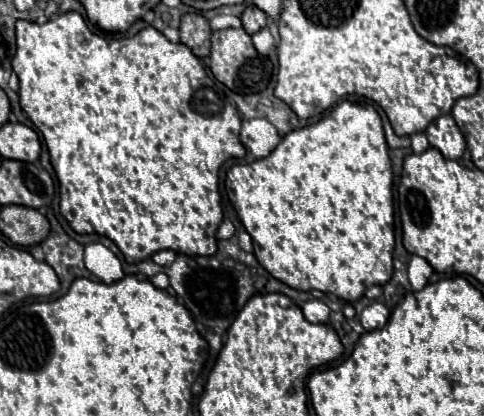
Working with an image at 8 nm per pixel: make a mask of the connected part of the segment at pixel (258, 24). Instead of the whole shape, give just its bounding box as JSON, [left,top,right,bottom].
[240,6,268,34]

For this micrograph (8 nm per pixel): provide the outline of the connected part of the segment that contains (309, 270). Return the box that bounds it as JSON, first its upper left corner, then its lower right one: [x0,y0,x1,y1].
[226,100,394,302]

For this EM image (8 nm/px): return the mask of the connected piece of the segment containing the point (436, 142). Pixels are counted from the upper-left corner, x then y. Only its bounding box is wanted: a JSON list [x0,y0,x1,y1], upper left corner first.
[426,114,466,160]

